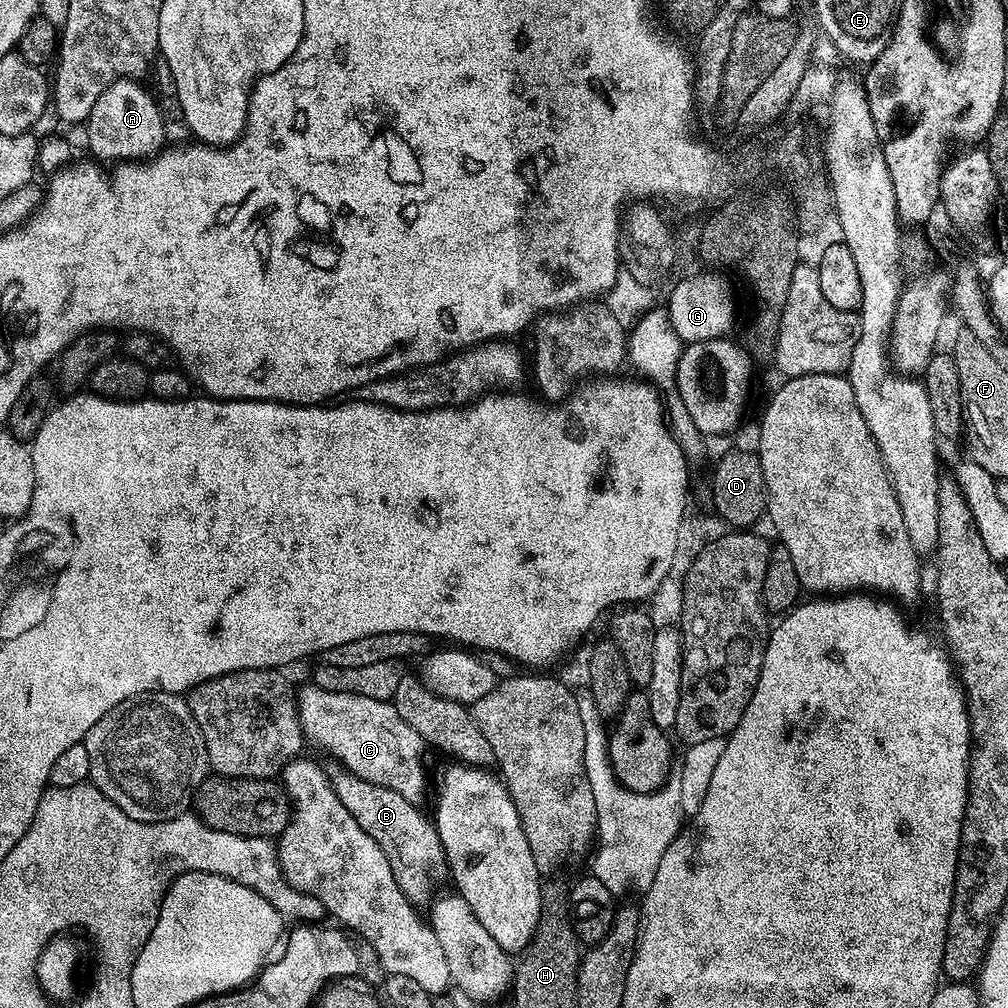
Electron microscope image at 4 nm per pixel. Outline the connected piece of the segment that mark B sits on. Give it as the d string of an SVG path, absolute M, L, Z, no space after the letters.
M343 766L331 769L332 789L338 794L342 806L350 810L354 822L382 846L382 854L386 854L386 862L390 862L390 870L394 870L394 880L408 900L417 899L416 892L424 892L432 882L432 867L441 863L444 847L436 833L435 823L420 813L417 805L406 802L402 794L390 790L386 786L378 786L355 776Z

